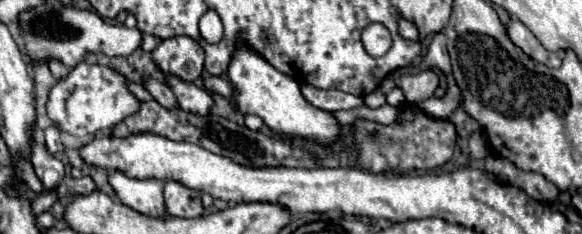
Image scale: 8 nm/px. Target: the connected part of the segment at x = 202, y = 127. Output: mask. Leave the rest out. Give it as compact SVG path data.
M155 100L151 102L143 102L141 110L135 116L125 118L119 126L113 128L113 136L129 136L133 132L151 132L151 134L159 134L165 136L169 140L187 140L193 142L213 154L231 158L233 162L247 166L247 168L277 168L277 166L285 166L285 168L319 168L315 156L307 150L295 150L291 146L291 142L267 136L259 130L249 130L247 126L239 126L233 124L231 120L225 120L221 116L209 114L209 116L197 116L191 112L185 112L181 108L169 112L163 106L159 106Z

